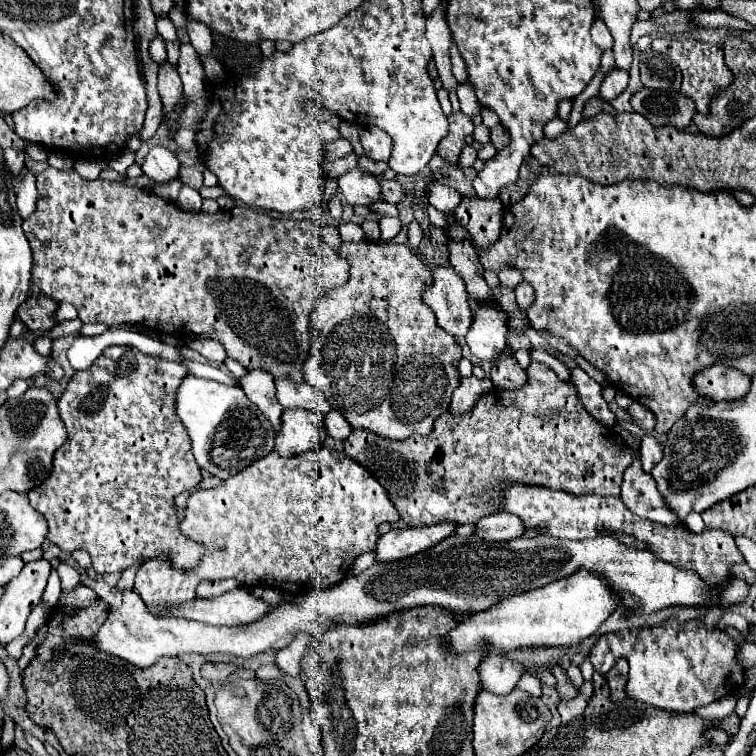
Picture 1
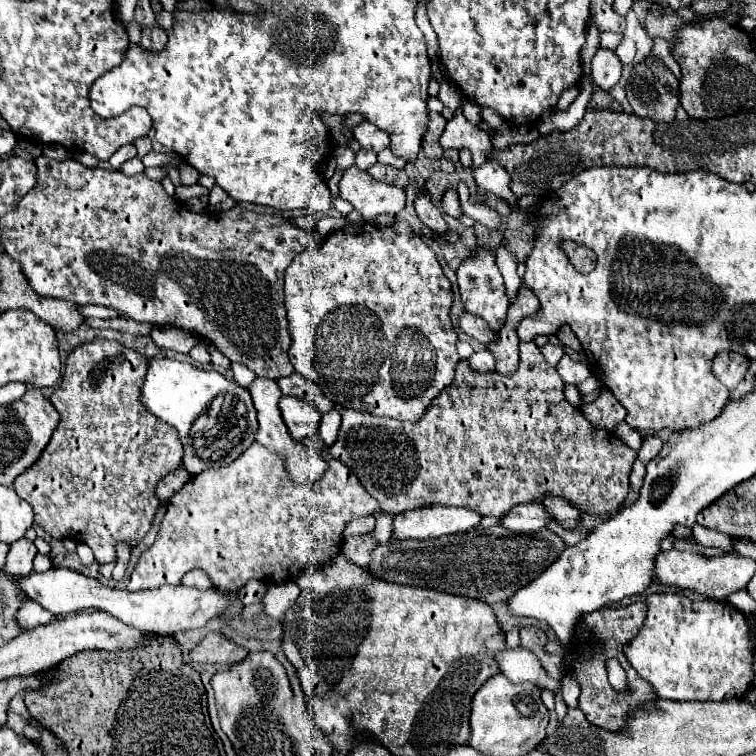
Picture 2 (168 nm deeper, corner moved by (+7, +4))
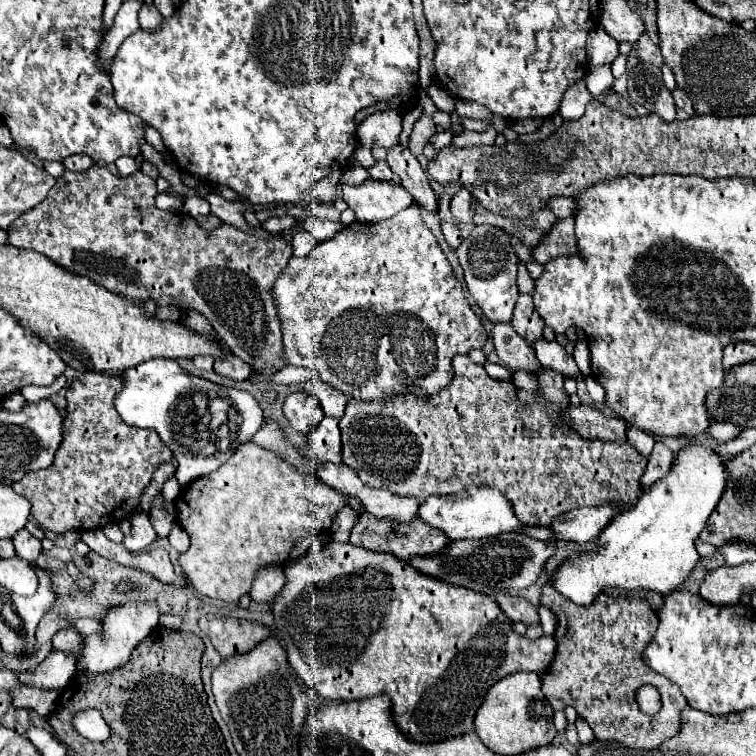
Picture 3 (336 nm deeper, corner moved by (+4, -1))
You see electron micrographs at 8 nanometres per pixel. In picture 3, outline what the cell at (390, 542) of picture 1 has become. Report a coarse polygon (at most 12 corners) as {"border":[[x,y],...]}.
{"border":[[493,488],[431,496],[415,518],[449,540],[517,532],[507,498]]}

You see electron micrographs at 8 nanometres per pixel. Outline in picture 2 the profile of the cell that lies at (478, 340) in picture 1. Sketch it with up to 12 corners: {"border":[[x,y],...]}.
{"border":[[494,251],[460,263],[458,287],[468,313],[492,331],[506,323],[510,299]]}

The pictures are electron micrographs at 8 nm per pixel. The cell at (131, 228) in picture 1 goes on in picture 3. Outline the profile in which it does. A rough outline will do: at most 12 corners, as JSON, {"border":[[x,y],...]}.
{"border":[[65,170],[7,242],[197,310],[253,370],[285,366],[281,234],[213,232],[155,180]]}

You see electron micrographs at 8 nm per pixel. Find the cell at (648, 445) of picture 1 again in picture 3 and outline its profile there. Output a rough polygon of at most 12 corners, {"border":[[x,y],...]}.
{"border":[[655,442],[639,484],[649,488],[669,472],[675,454]]}

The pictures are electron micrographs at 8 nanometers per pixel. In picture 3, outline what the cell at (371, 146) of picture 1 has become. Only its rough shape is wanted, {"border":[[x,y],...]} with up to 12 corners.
{"border":[[397,110],[375,112],[359,124],[357,142],[389,150],[399,144]]}

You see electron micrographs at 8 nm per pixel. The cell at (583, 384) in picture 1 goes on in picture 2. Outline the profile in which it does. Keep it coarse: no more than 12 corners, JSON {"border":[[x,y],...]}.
{"border":[[558,361],[556,371],[564,383],[580,383],[590,377],[588,363],[572,361]]}

